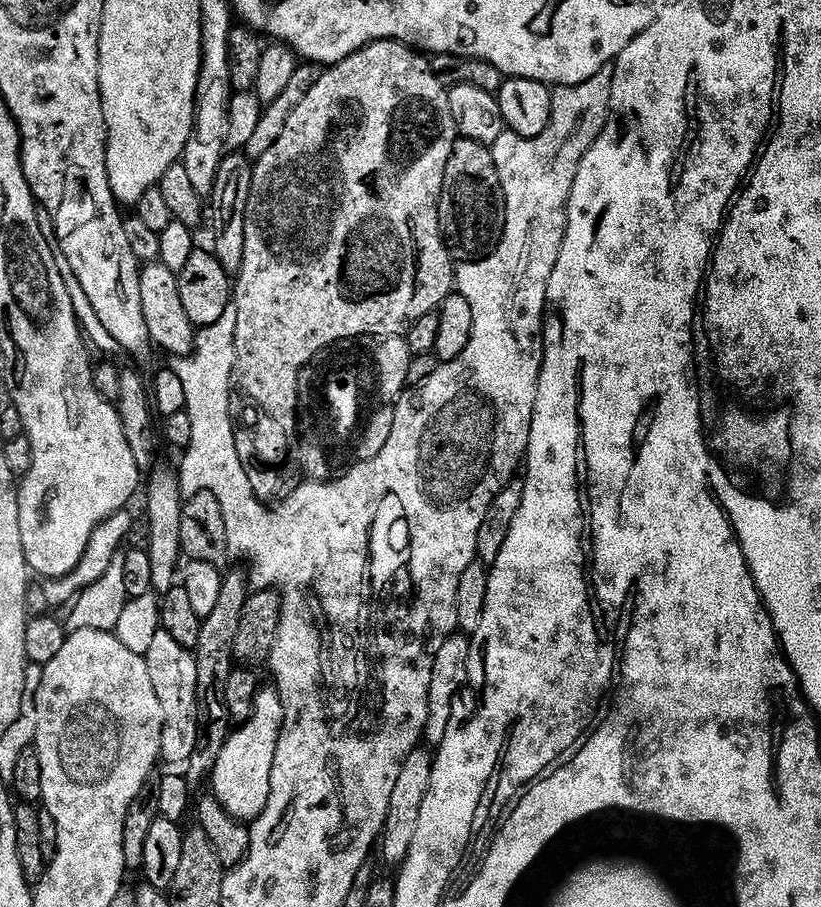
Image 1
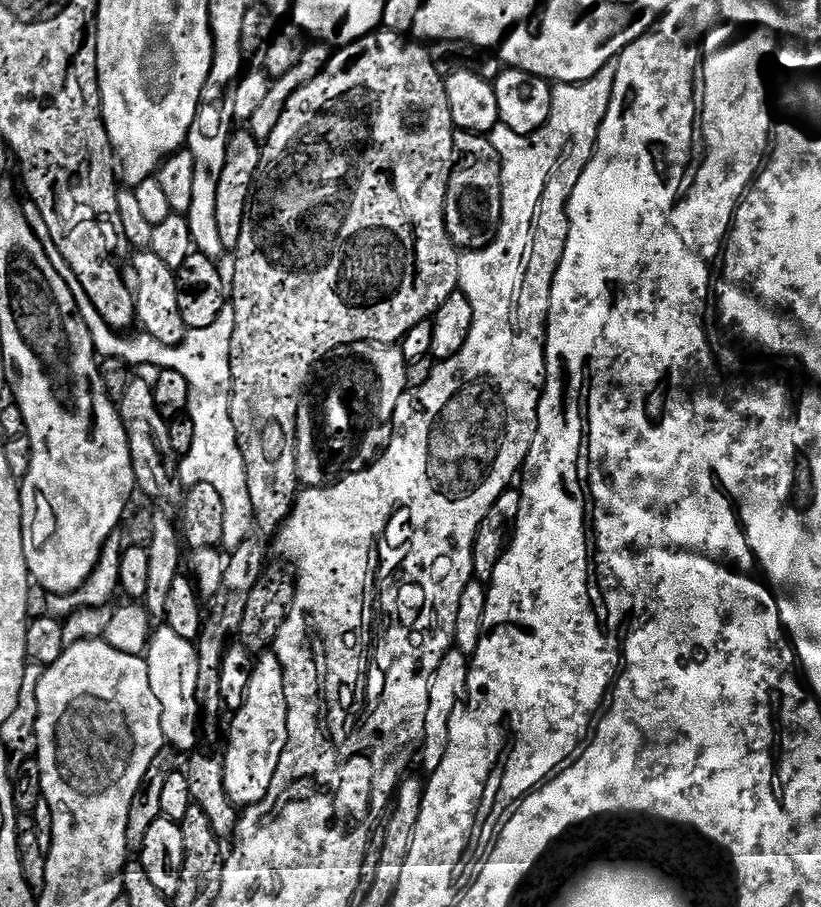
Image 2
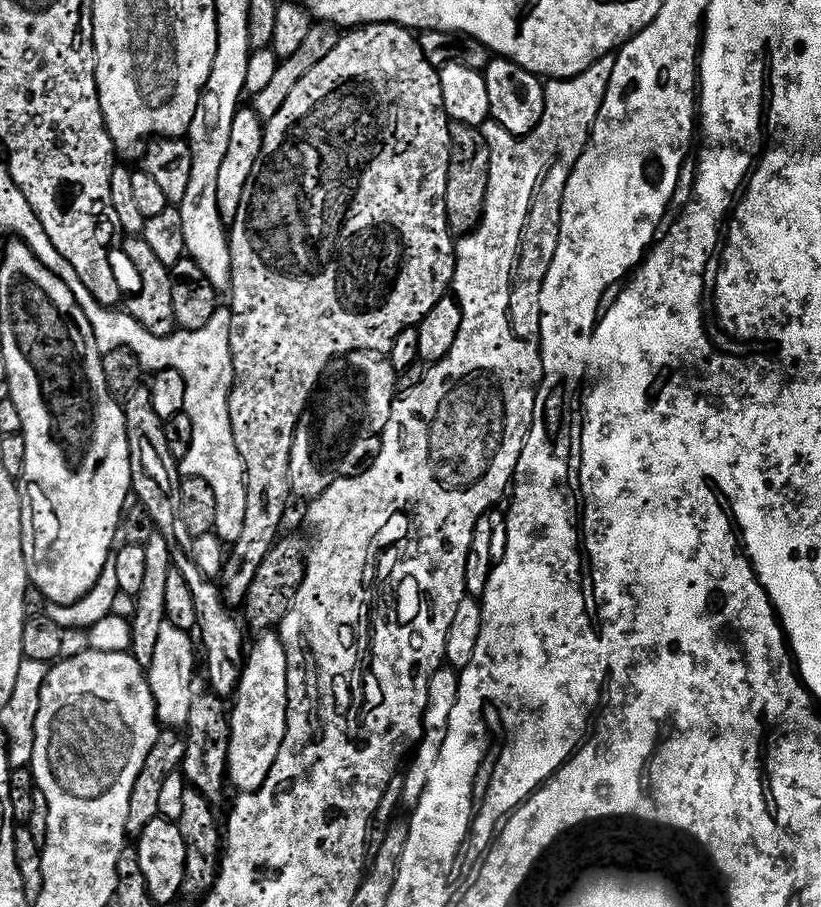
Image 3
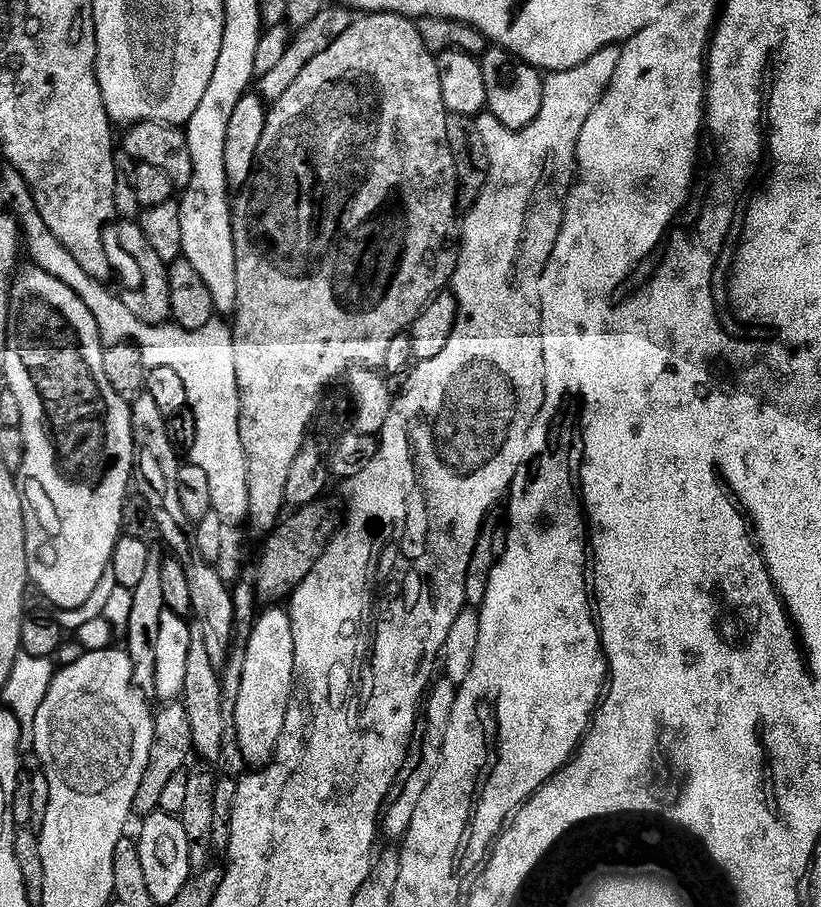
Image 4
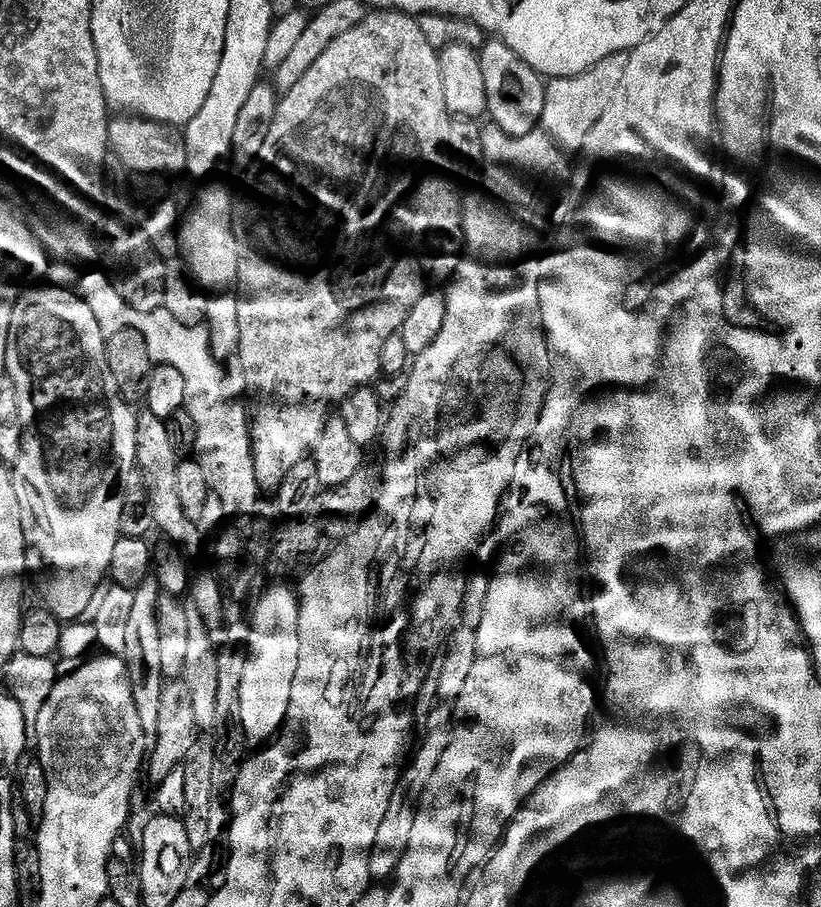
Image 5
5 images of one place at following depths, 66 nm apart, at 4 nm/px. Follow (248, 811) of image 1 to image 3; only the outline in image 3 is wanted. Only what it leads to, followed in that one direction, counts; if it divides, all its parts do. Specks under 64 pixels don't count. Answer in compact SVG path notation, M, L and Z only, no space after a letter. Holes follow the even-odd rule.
M275 631L265 632L255 637L256 645L251 645L246 656L244 673L240 686L236 689L234 703L230 708L230 750L228 751L228 778L231 787L237 793L256 792L270 778L270 770L274 770L274 762L278 762L278 750L282 750L282 742L288 729L288 659L286 650L279 635Z

